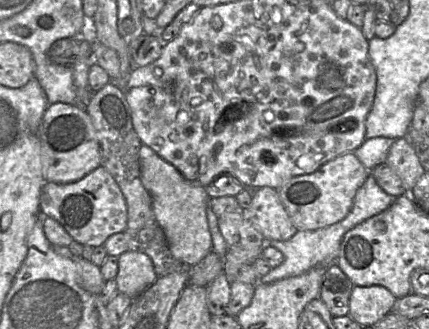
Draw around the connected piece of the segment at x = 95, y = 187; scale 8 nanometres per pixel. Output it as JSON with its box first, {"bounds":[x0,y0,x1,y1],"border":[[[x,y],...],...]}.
{"bounds":[40,165,127,248],"border":[[[101,165],[76,182],[55,183],[46,181],[41,193],[40,210],[41,214],[59,222],[73,241],[93,248],[103,245],[110,236],[124,232],[127,227],[127,205],[124,195],[112,175]]]}

